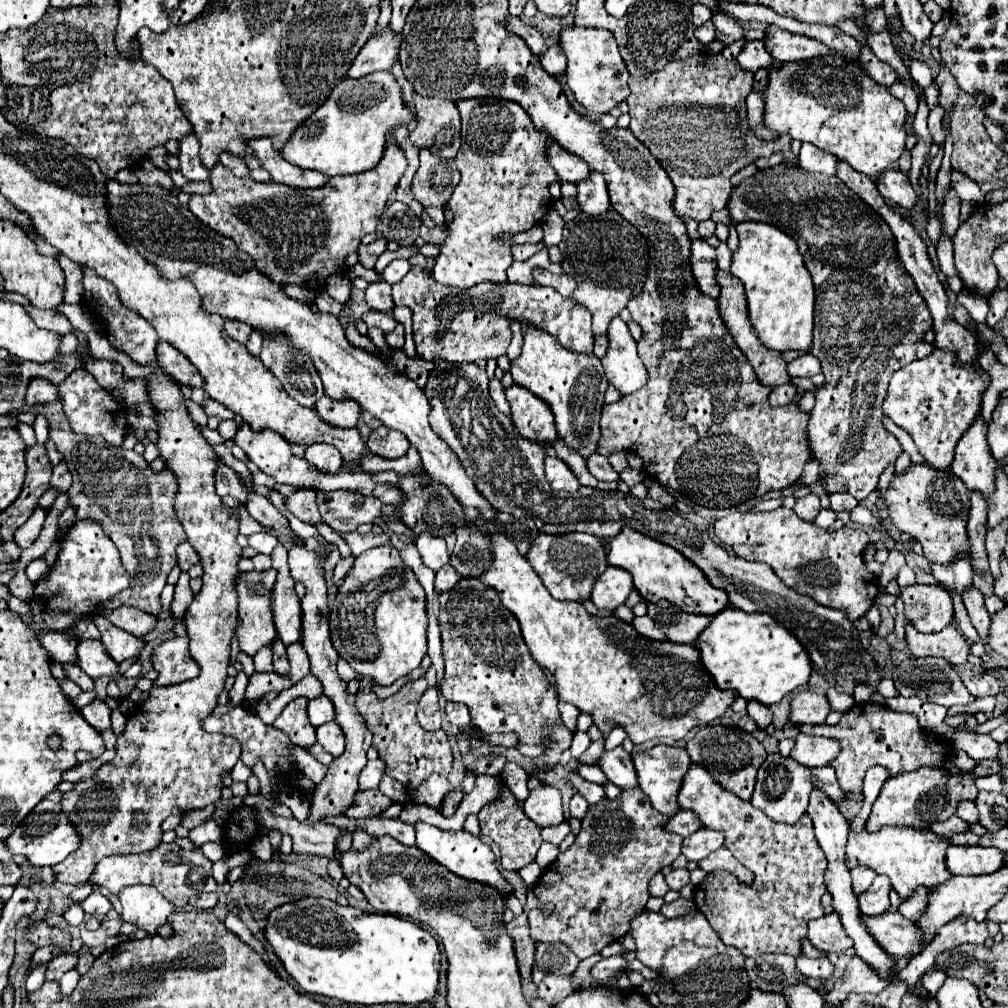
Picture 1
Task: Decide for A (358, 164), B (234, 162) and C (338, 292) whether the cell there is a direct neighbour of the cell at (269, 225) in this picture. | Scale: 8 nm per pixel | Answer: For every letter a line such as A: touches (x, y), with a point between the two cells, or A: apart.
A: touches (369, 168)
B: touches (232, 171)
C: touches (329, 276)

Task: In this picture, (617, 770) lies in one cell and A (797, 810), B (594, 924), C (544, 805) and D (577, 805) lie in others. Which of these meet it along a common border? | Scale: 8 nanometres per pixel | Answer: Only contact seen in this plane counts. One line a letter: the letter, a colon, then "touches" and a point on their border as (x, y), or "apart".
A: apart
B: touches (629, 787)
C: apart
D: apart

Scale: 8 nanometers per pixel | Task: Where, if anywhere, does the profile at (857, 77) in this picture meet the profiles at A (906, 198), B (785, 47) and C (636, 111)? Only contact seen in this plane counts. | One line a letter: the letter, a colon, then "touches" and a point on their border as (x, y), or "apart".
A: touches (884, 171)
B: touches (805, 59)
C: touches (785, 135)

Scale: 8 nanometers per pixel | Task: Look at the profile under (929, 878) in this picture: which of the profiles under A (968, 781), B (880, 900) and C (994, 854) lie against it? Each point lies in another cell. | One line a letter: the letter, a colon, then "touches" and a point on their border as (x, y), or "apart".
A: touches (897, 826)
B: touches (888, 878)
C: touches (944, 863)

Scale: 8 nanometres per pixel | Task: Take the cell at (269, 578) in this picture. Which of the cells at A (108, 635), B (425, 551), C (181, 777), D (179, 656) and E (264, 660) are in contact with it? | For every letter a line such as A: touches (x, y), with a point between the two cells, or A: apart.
A: apart
B: apart
C: touches (237, 603)
D: apart
E: touches (261, 648)

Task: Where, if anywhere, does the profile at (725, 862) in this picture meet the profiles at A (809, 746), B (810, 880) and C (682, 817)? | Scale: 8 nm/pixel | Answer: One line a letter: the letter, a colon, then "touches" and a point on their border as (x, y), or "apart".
A: apart
B: touches (733, 872)
C: apart

